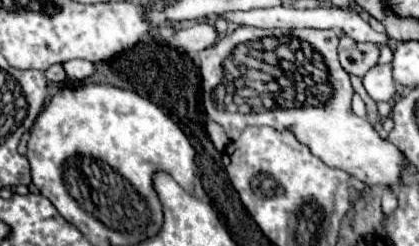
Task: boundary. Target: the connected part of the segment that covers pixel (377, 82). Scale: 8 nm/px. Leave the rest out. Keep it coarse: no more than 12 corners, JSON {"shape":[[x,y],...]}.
{"shape":[[373,66],[363,86],[375,102],[391,102],[391,66]]}

